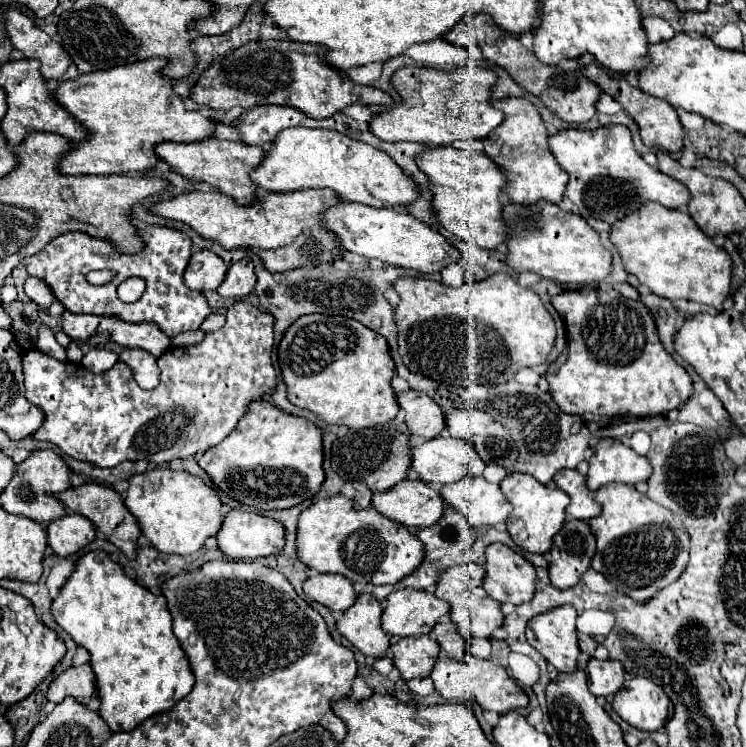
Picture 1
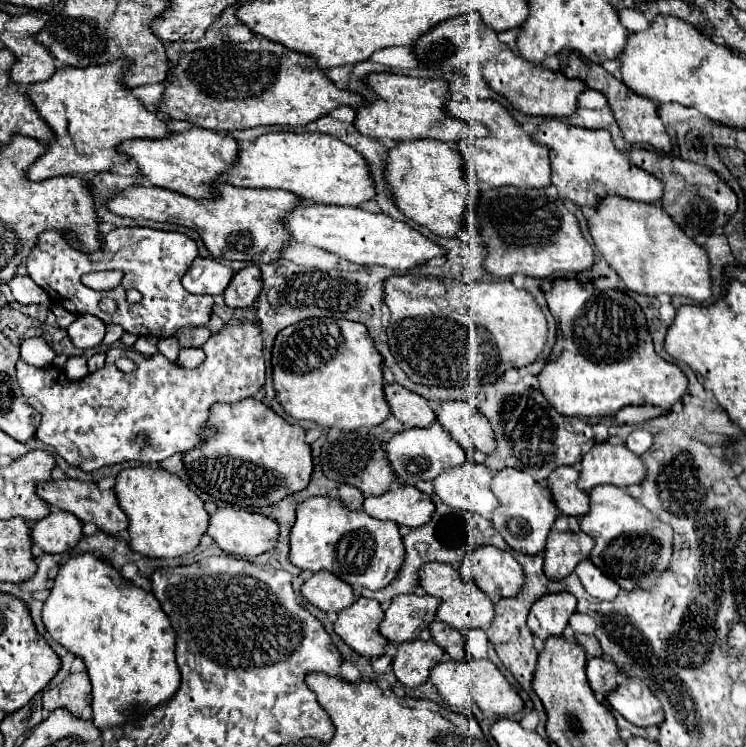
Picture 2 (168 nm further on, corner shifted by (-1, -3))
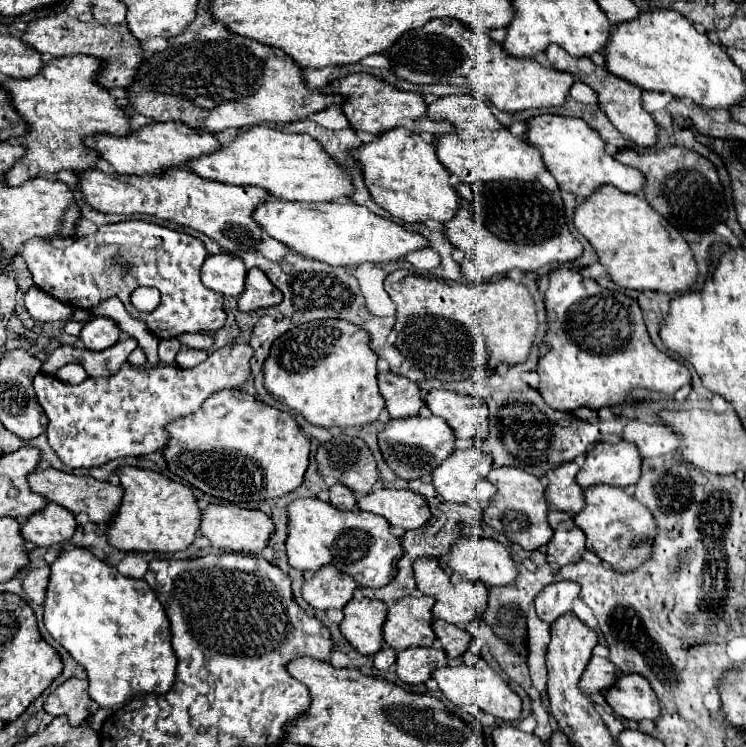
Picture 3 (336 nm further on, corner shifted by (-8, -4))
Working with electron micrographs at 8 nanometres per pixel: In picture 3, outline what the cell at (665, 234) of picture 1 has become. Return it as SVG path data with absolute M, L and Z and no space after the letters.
M607 184L575 208L575 228L593 244L611 280L623 288L675 294L697 284L697 262L683 234L671 228L643 196L625 194Z

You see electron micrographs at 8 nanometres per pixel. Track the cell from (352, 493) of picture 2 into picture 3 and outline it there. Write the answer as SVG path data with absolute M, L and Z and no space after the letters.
M333 484L329 488L329 496L331 496L329 502L335 508L341 508L341 510L355 510L357 508L357 496L355 496L355 492L351 492L343 484Z

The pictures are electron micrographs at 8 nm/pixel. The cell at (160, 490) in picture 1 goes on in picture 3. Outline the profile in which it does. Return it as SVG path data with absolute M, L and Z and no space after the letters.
M119 466L115 474L125 492L119 516L109 524L109 544L123 552L163 552L173 554L189 548L197 538L201 510L191 488L167 476L135 466Z

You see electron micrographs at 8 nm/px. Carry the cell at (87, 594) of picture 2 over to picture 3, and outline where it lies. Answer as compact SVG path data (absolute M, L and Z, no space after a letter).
M65 550L57 562L51 564L51 578L45 596L43 622L49 634L81 664L89 678L89 696L111 712L129 704L135 696L167 694L175 684L177 656L171 648L171 624L163 604L145 580L125 578L117 568L105 564L87 550Z

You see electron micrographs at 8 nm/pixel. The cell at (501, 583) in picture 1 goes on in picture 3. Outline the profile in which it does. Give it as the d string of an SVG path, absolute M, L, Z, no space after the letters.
M477 536L465 538L457 544L453 544L453 550L451 550L449 556L451 556L449 566L453 568L451 575L453 584L467 580L483 582L487 586L509 586L509 584L513 584L515 576L519 574L511 554L507 552L507 548L501 542L495 542L495 540L489 540L489 538L477 538Z

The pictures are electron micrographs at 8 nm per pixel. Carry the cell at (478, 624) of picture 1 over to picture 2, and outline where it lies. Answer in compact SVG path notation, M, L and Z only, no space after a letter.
M424 563L420 567L420 583L424 583L424 591L428 595L440 597L442 603L436 611L436 617L452 627L458 629L472 629L472 627L480 627L480 629L488 629L488 625L494 619L494 605L490 601L488 595L484 595L484 591L480 591L474 583L468 583L462 579L458 569L452 569L448 563Z

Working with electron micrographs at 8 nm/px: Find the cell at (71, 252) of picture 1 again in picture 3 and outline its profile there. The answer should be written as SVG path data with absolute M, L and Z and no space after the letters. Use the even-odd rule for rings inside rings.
M131 220L131 222L101 226L93 236L79 238L65 248L55 248L51 246L51 242L43 238L33 238L23 244L21 254L27 262L35 286L39 286L43 292L51 294L63 304L69 304L73 308L87 308L87 310L99 306L109 296L119 296L127 312L137 320L143 320L149 332L161 340L177 338L179 334L185 332L215 332L223 328L227 318L223 312L223 296L219 296L217 292L207 292L207 288L199 280L199 268L207 256L203 242L189 234L181 234L159 224ZM137 286L155 286L161 292L161 304L153 312L139 312L133 308L129 296Z

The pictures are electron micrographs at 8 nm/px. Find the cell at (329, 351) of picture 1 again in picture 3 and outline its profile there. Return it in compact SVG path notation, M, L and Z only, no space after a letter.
M313 320L291 328L273 342L271 354L265 360L265 386L279 402L299 412L309 424L321 428L351 428L375 422L385 408L385 400L377 388L377 354L369 346L371 336L345 320Z

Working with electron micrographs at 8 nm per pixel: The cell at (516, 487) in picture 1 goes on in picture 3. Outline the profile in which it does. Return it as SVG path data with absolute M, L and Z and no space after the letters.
M503 466L489 474L489 482L493 482L499 492L491 500L489 508L483 512L485 522L493 530L505 534L511 542L519 544L521 548L539 550L541 546L545 546L553 536L553 528L547 520L549 504L545 500L545 488L539 482L539 478L531 476L529 472L519 470L515 466Z

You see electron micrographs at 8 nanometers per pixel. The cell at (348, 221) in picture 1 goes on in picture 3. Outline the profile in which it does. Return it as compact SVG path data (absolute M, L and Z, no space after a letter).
M275 198L265 200L255 212L255 220L263 230L287 244L291 250L327 262L331 266L359 266L365 262L389 264L403 260L407 254L423 250L429 240L417 232L409 232L389 218L377 216L359 204L337 204L337 202L281 202Z

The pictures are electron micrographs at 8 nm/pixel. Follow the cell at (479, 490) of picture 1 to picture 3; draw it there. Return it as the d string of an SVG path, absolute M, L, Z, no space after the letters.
M469 448L469 450L455 450L451 458L447 458L439 468L433 470L433 486L435 490L447 500L447 502L457 502L457 504L467 504L467 502L477 502L481 510L487 508L487 504L493 500L497 488L487 480L491 472L491 456L485 454L481 448Z

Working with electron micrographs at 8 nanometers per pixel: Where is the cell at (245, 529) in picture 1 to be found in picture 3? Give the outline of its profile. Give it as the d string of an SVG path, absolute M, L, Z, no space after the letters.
M211 504L203 510L201 516L201 534L207 536L211 540L213 548L221 548L225 552L241 552L241 554L257 554L261 552L267 544L271 534L275 532L275 524L271 520L271 516L267 516L261 510L245 510L233 504L227 506L217 506Z

